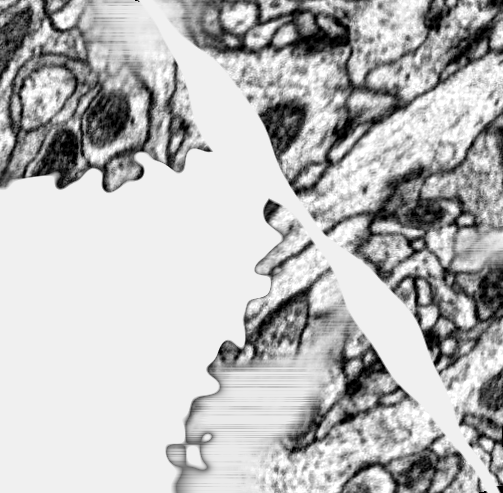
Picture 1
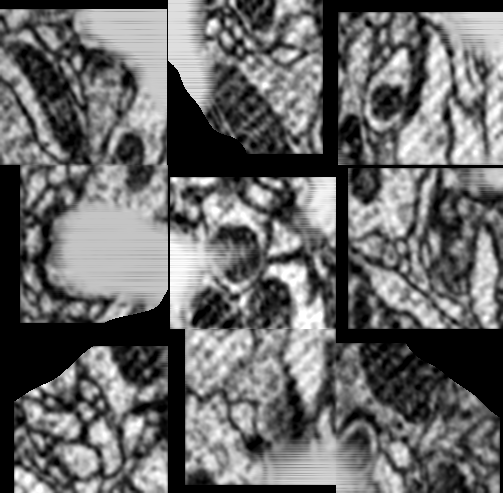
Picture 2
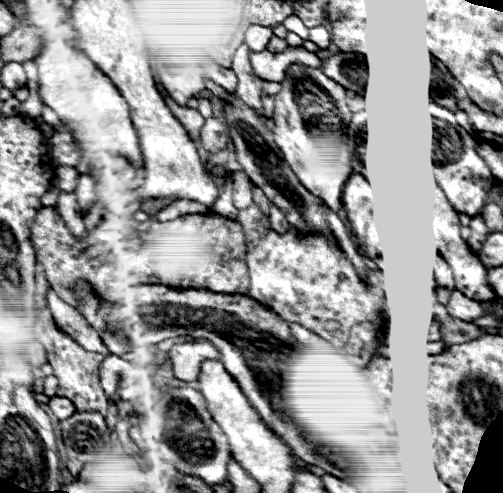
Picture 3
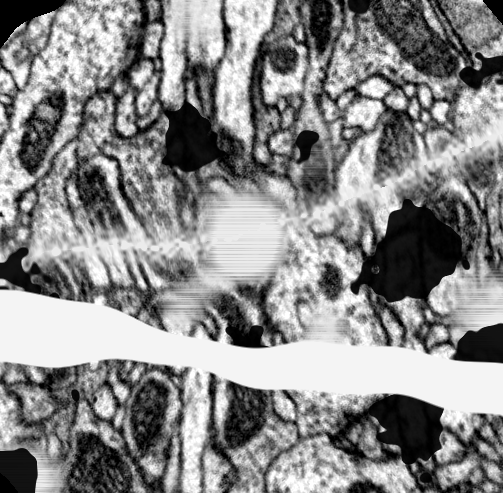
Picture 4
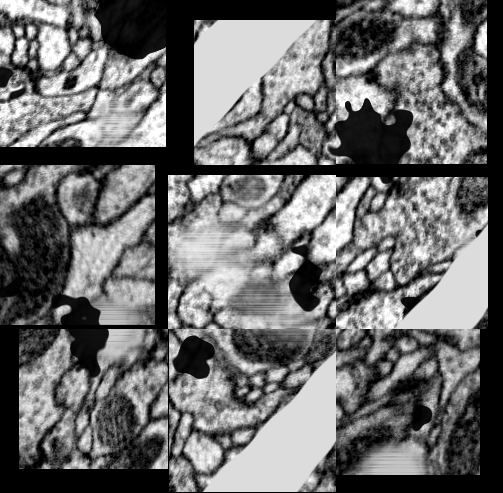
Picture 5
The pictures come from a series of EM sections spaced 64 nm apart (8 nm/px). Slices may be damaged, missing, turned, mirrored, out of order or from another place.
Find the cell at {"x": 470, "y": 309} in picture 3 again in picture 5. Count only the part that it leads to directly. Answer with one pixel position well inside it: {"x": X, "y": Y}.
{"x": 406, "y": 345}

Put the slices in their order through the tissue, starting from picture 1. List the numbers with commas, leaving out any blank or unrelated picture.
1, 2, 4, 3, 5

